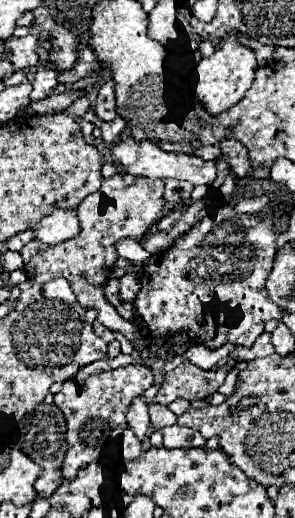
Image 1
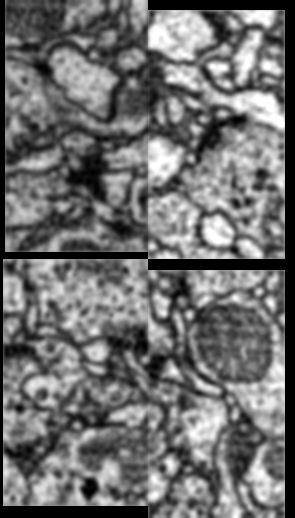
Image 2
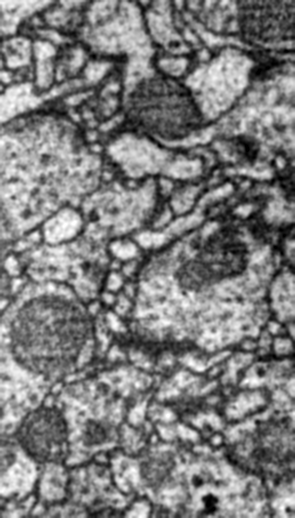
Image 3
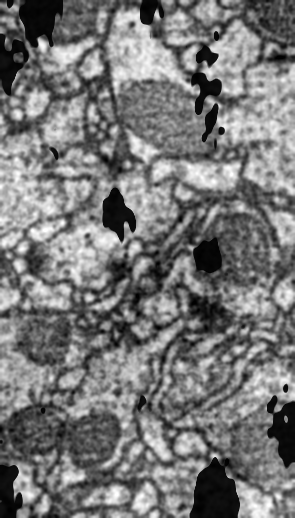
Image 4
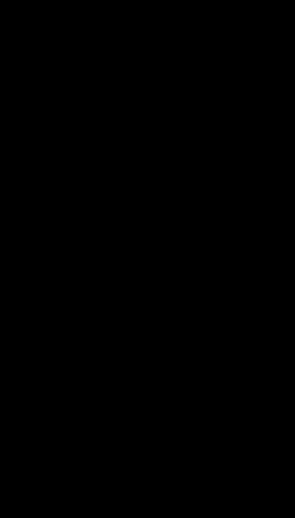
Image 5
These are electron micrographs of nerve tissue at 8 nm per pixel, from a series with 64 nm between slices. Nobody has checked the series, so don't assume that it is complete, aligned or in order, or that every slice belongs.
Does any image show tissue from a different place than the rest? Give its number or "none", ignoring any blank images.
none

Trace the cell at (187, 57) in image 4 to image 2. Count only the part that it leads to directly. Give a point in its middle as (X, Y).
(133, 58)

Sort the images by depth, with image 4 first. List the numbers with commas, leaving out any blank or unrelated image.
4, 1, 3, 2

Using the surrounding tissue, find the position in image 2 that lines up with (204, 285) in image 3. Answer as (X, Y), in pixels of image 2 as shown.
(92, 273)

